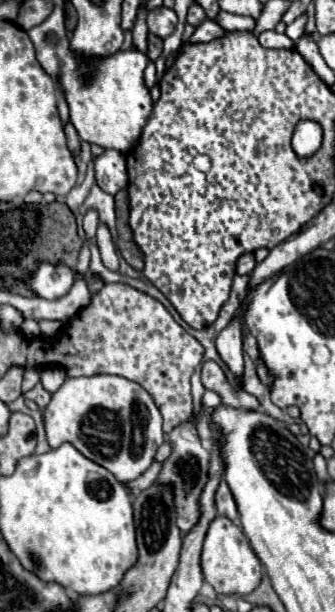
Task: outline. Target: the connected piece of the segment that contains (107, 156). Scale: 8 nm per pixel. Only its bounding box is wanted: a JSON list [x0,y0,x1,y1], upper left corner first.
[94,149,127,195]

